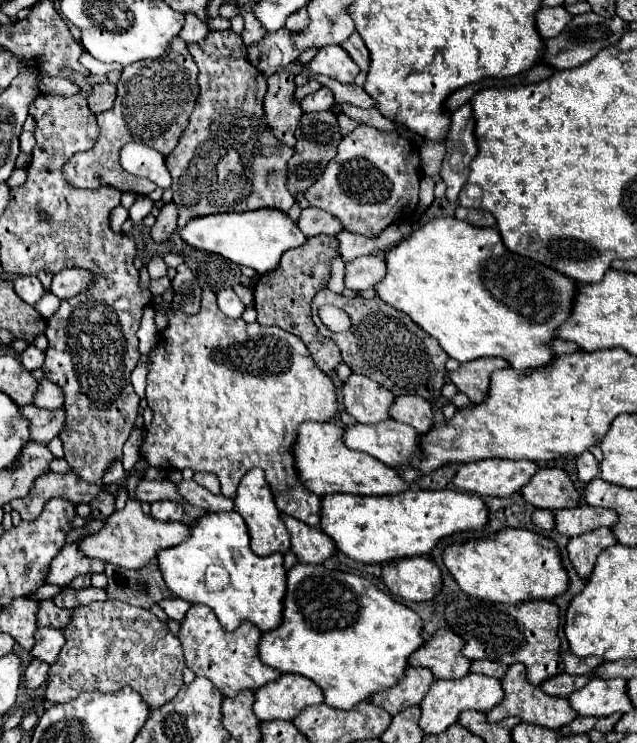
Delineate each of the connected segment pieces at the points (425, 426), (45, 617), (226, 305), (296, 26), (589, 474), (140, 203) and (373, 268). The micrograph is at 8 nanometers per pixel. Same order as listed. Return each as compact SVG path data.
M400 396L392 404L390 416L402 424L414 426L420 434L428 434L434 426L434 412L428 400L420 396Z
M44 600L44 602L40 602L40 610L38 610L36 618L38 618L38 628L44 628L44 626L64 628L64 626L68 626L68 622L72 618L72 610L58 608L58 606L54 606L52 600Z
M222 288L218 290L218 306L220 310L228 316L228 318L240 318L242 312L244 312L244 304L240 302L240 298L234 294L232 288Z
M298 10L292 14L292 26L286 26L290 32L304 32L308 28L308 12L306 10Z
M582 452L576 460L576 468L578 468L578 478L588 484L590 480L598 478L598 462L590 452Z
M136 198L136 202L130 206L130 220L134 222L134 224L140 224L148 214L150 214L150 210L152 210L152 200L150 198Z
M360 256L352 262L346 262L346 288L368 290L374 288L376 282L384 280L386 266L380 256Z

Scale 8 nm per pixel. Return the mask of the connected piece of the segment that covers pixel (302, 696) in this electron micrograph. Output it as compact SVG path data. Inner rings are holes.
M282 674L276 682L258 688L254 694L254 714L262 722L294 720L306 706L324 702L320 686L300 674Z

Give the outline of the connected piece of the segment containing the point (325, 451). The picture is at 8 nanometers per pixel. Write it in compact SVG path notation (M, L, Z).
M334 422L300 424L294 446L294 462L308 490L312 490L318 496L328 496L338 492L360 494L360 496L392 496L410 488L410 484L404 482L396 470L384 466L384 462L344 446L340 434L344 434L344 428Z

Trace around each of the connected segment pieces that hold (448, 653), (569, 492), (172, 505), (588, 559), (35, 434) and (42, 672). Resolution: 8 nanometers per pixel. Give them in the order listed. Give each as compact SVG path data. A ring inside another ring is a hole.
M450 628L438 630L432 640L428 640L412 658L408 658L410 666L426 666L434 672L436 678L454 680L462 678L470 672L472 660L464 658L462 654L464 640Z
M540 468L520 492L532 506L546 510L572 508L582 502L572 480L560 468Z
M164 500L164 502L154 502L150 514L152 514L152 518L156 518L156 520L170 522L170 520L182 520L184 510L182 510L182 506L180 506L178 502Z
M598 528L594 532L570 538L568 554L570 554L570 560L572 560L578 576L588 578L594 570L594 562L596 562L598 554L616 542L618 540L610 528Z
M22 406L20 408L24 418L28 418L30 432L32 432L32 440L48 444L54 436L60 434L60 430L64 428L64 408L60 410L40 410L38 406Z
M34 658L34 660L28 664L26 672L24 672L24 686L26 686L26 688L38 688L38 686L42 686L42 684L46 682L48 668L50 668L50 664L40 662L40 658Z

